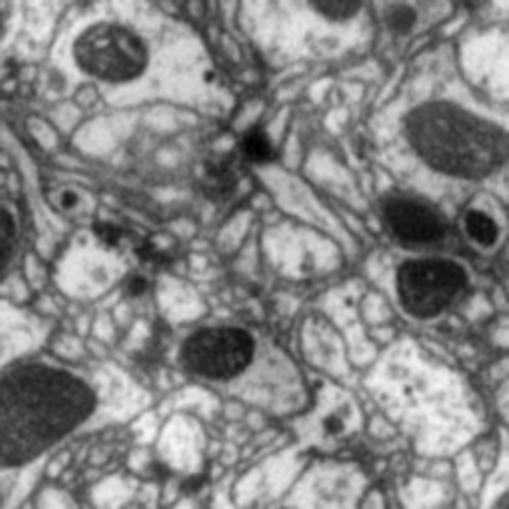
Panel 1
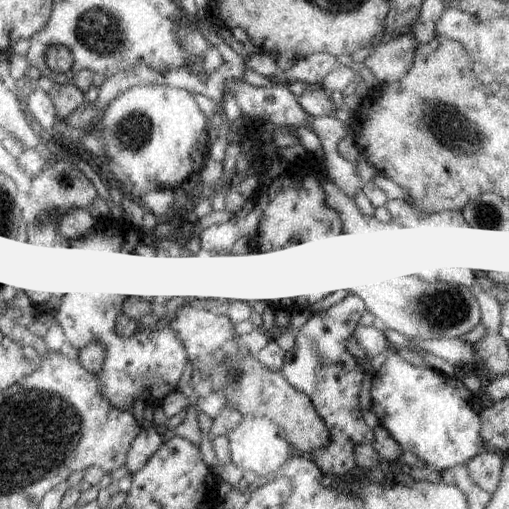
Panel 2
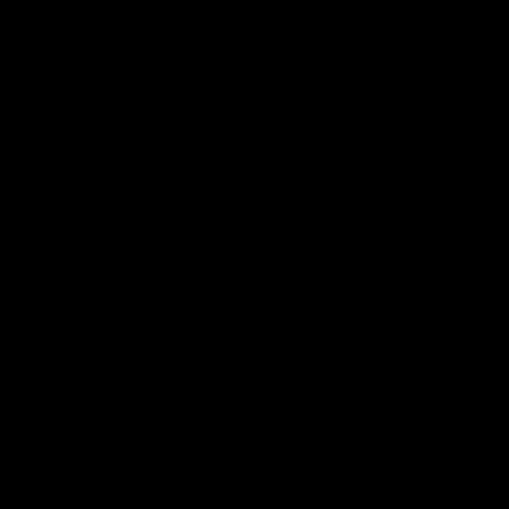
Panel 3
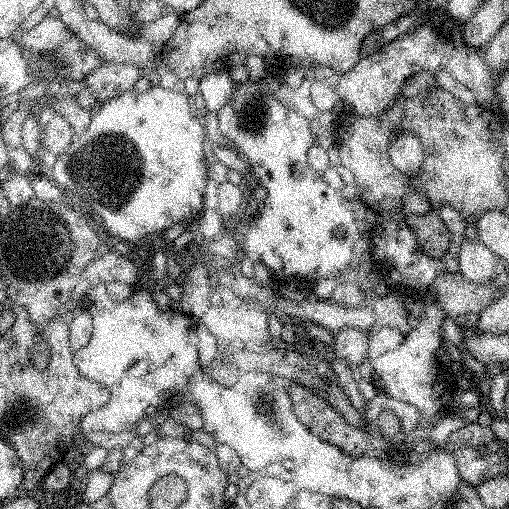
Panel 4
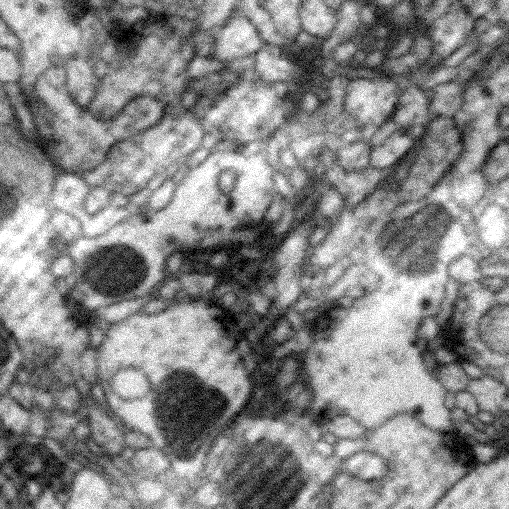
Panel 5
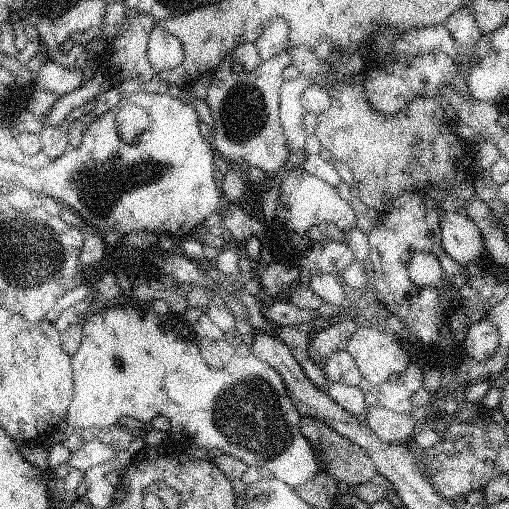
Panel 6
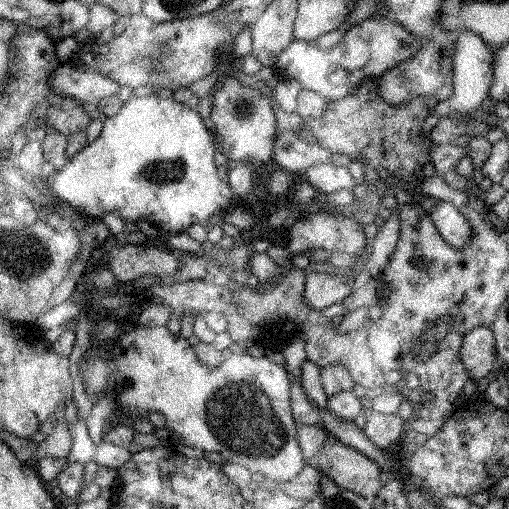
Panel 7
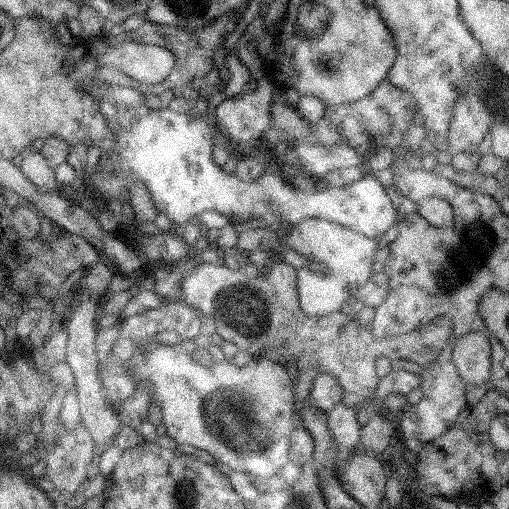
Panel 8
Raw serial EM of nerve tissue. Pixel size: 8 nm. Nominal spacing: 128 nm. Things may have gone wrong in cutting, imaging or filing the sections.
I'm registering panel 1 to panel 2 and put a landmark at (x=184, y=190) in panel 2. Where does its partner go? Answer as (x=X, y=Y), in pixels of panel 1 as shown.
(x=183, y=206)

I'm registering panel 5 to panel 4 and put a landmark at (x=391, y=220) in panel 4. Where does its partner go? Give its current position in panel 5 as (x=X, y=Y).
(x=212, y=120)

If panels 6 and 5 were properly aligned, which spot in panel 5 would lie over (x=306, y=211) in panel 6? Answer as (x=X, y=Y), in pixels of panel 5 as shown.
(x=208, y=206)

